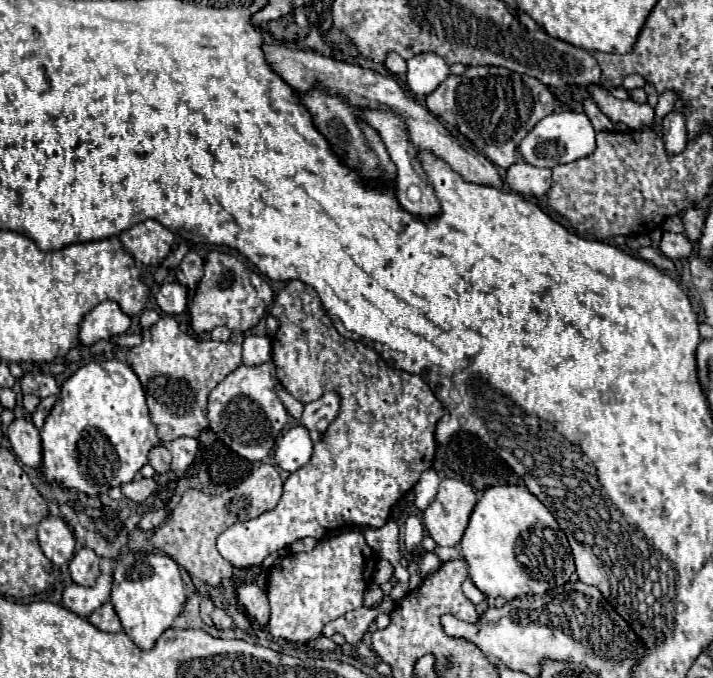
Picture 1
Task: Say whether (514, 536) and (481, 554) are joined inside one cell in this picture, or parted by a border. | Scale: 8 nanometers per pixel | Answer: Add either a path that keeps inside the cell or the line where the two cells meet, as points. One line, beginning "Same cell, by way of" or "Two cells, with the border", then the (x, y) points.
Same cell, by way of (499, 549)

